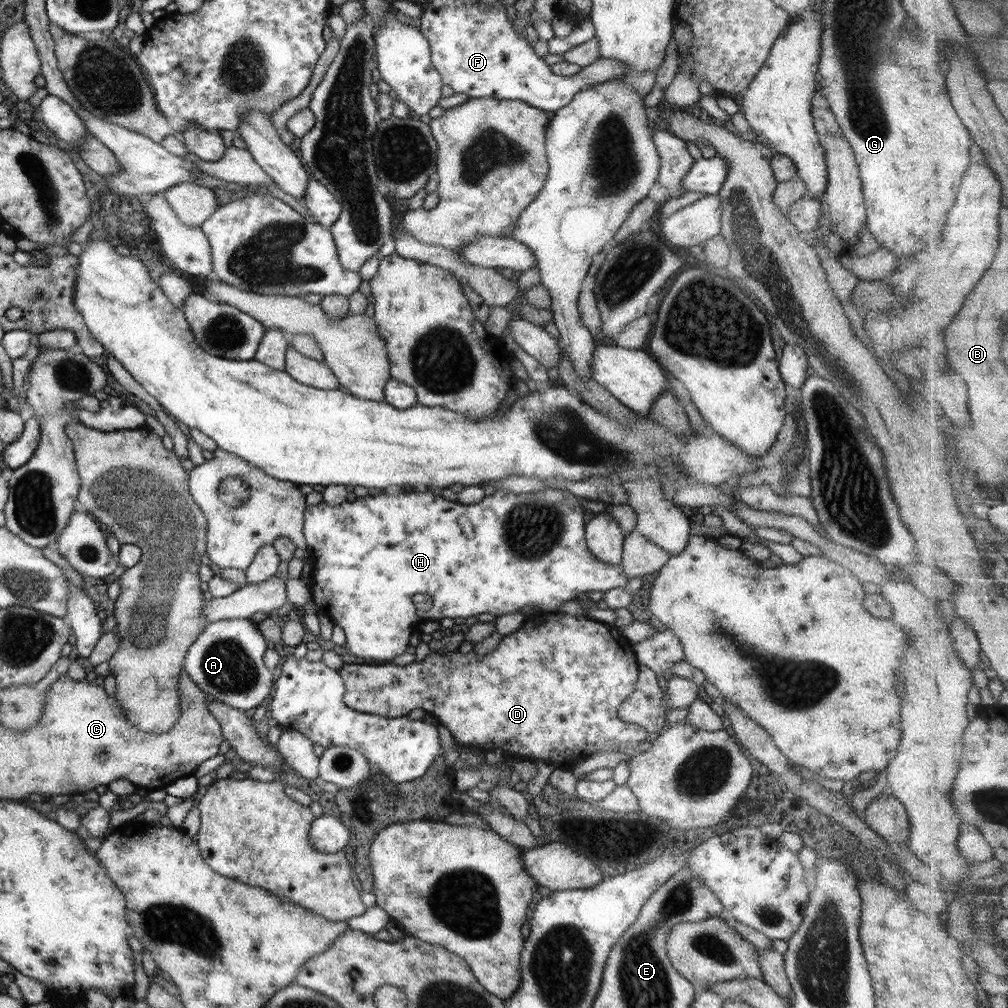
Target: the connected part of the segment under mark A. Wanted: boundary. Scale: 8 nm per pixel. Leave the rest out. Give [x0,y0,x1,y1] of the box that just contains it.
[182,618,273,711]

